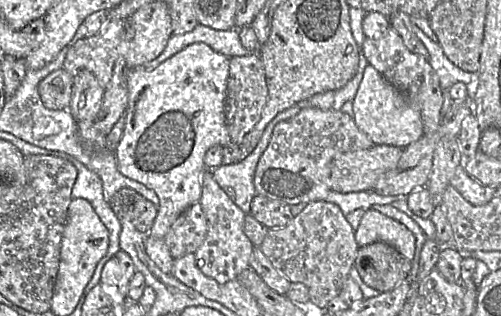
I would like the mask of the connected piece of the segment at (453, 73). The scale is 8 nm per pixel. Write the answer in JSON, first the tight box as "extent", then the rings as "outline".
{"extent":[412,24,477,118],"outline":[[[412,24],[412,30],[428,50],[429,56],[427,61],[439,78],[440,87],[443,90],[443,118],[446,109],[449,107],[450,103],[454,101],[449,98],[447,90],[456,82],[462,82],[466,85],[475,83],[477,74],[465,72],[454,65],[445,55],[439,42],[430,39],[416,25]]]}

